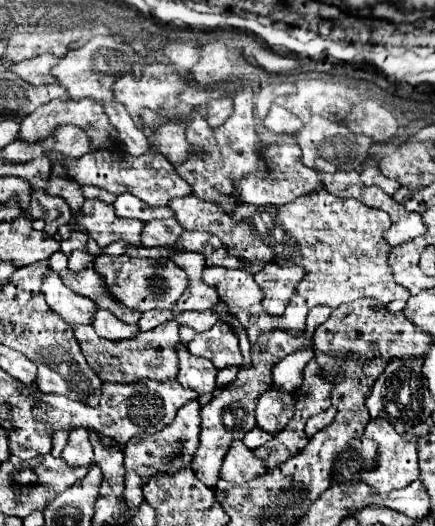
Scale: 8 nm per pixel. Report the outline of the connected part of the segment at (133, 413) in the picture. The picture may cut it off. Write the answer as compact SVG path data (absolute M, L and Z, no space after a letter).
M175 378L167 382L157 382L157 380L139 380L133 384L103 384L103 394L101 394L101 404L97 408L85 406L81 402L73 402L67 396L57 396L57 394L41 394L35 390L35 386L29 386L33 390L33 396L39 400L35 414L39 420L43 420L51 430L63 430L69 426L83 426L97 430L103 436L109 436L121 444L127 444L131 438L141 436L141 434L155 434L163 430L171 420L175 420L175 412L187 400L195 400L197 394L191 390L185 390Z

